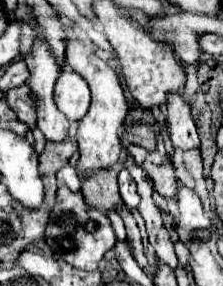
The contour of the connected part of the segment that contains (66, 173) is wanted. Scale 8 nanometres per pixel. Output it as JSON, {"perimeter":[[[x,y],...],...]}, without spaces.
{"perimeter":[[[71,165],[63,167],[63,169],[57,173],[57,181],[59,181],[61,185],[67,185],[67,187],[73,189],[73,191],[79,191],[79,189],[81,189],[81,183],[79,183],[79,177],[77,177],[77,171],[75,171],[75,167],[71,167]]]}

